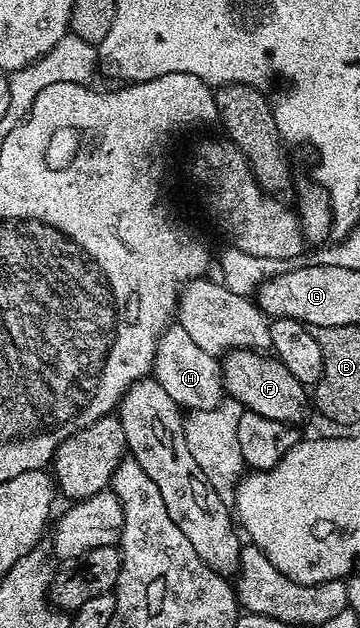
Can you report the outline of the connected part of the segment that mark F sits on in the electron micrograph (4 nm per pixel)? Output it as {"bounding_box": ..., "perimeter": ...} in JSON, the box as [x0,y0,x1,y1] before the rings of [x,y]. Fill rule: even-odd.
{"bounding_box":[220,348,308,426],"perimeter":[[[232,348],[225,353],[220,360],[222,371],[222,386],[227,397],[230,396],[235,405],[241,406],[247,413],[255,416],[263,416],[265,420],[274,420],[278,424],[293,426],[298,424],[306,416],[306,404],[308,408],[308,392],[304,385],[295,376],[288,374],[288,370],[276,358],[263,354],[258,350],[249,348]]]}

